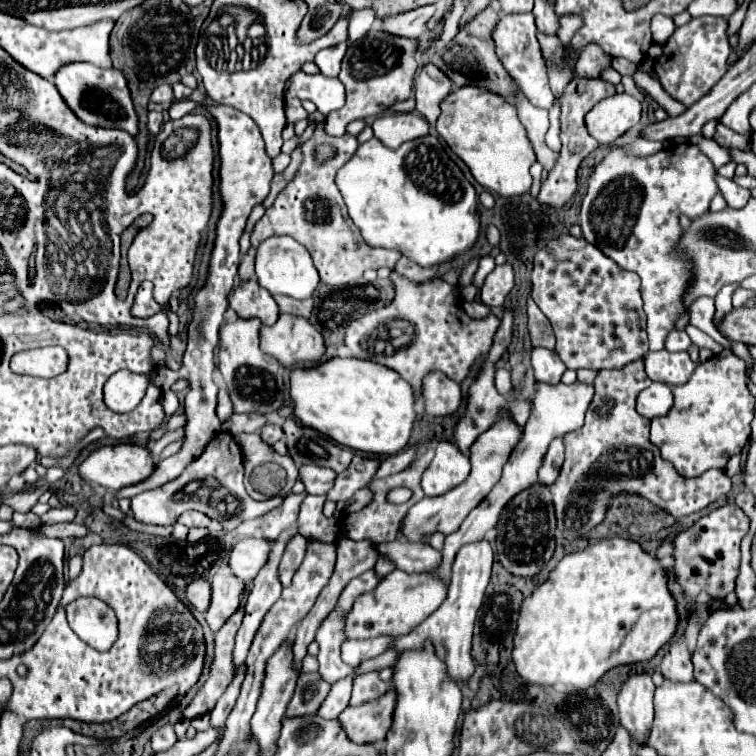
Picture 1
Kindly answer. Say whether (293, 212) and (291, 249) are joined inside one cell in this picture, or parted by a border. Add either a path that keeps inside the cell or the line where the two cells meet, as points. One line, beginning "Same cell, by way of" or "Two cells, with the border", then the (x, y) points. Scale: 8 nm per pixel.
Two cells, with the border (257, 248), (265, 239), (270, 239), (274, 236), (293, 237), (295, 241), (298, 241), (311, 254), (321, 282)

